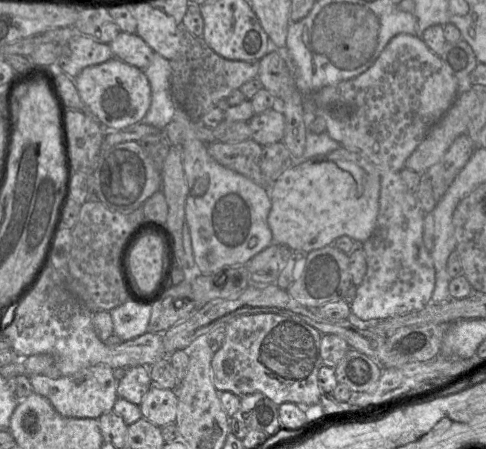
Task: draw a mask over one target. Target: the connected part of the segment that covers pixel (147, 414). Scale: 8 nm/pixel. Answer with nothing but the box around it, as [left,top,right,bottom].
[139,381,178,427]

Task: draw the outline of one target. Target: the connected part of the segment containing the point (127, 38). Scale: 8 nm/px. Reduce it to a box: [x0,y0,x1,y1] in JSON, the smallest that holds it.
[109,32,154,69]

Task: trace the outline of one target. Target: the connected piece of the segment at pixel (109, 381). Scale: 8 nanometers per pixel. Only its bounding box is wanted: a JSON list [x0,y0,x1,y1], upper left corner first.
[29,364,119,419]

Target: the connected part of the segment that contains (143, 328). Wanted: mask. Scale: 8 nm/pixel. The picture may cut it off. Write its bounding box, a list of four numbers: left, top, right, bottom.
[110,299,152,341]

